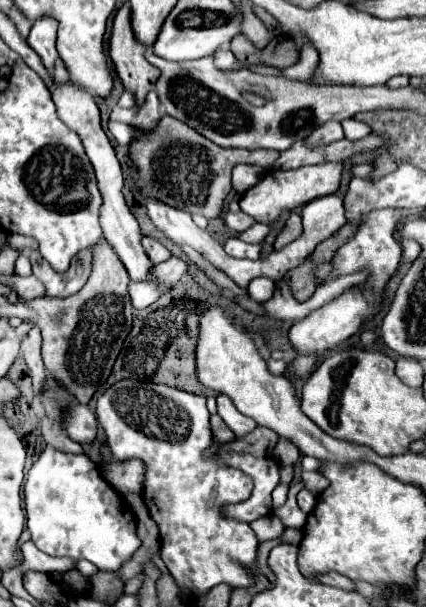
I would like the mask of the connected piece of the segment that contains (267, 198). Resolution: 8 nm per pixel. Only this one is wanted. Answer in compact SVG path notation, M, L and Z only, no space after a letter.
M331 162L317 166L301 166L295 170L269 170L257 186L249 188L241 196L239 206L245 214L255 218L257 222L273 224L287 210L303 206L315 198L335 194L339 188L339 178L341 178L341 164L331 164Z

